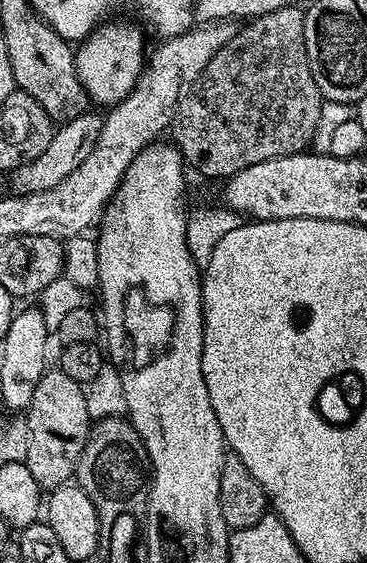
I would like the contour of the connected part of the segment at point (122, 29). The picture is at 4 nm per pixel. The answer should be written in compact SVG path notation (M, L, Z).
M106 20L76 47L77 75L90 103L104 108L118 106L135 88L147 65L145 34L133 22Z

